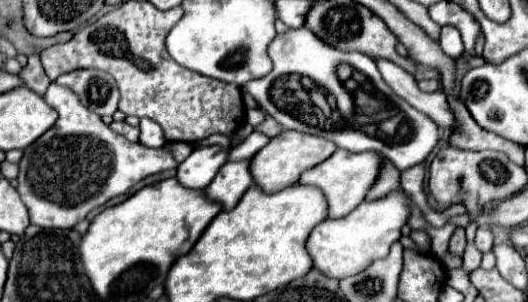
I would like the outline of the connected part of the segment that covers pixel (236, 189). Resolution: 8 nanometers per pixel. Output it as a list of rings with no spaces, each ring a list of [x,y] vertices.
[[[250,159],[228,161],[204,191],[212,201],[222,203],[228,211],[240,201],[252,183],[254,179],[250,175]]]

